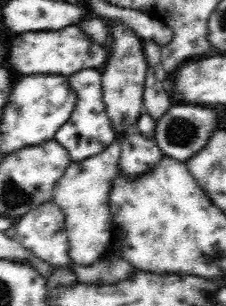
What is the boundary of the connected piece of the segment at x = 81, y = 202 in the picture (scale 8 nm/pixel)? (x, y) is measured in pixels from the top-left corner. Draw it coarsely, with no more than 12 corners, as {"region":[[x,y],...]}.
{"region":[[119,139],[71,162],[52,201],[72,263],[93,265],[115,237],[109,194]]}

